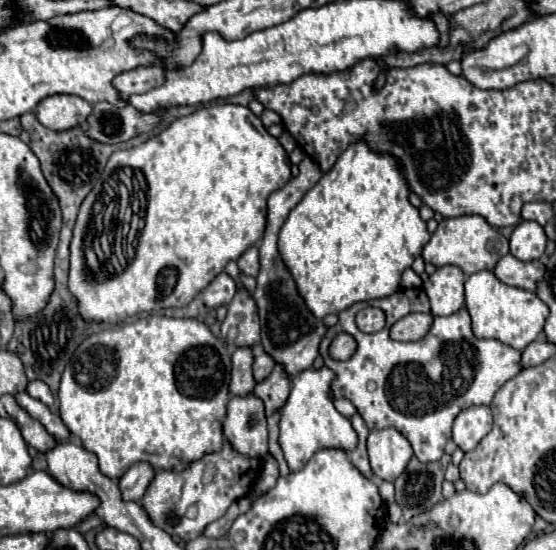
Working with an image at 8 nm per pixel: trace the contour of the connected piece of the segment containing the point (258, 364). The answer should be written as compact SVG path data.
M256 352L256 356L254 356L254 366L252 366L252 370L254 370L254 380L256 380L256 382L262 382L262 380L270 374L272 368L274 368L274 360L272 360L266 352Z

